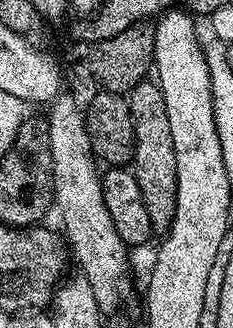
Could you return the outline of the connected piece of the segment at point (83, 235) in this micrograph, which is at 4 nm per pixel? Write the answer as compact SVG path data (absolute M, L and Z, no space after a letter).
M63 93L49 104L48 141L51 143L53 180L53 202L58 215L66 226L64 239L72 252L72 259L78 262L77 270L92 285L92 293L103 312L114 311L126 299L130 291L130 275L126 272L128 248L120 241L112 217L104 205L104 193L96 168L93 164L93 147L85 125L85 110L69 93Z

